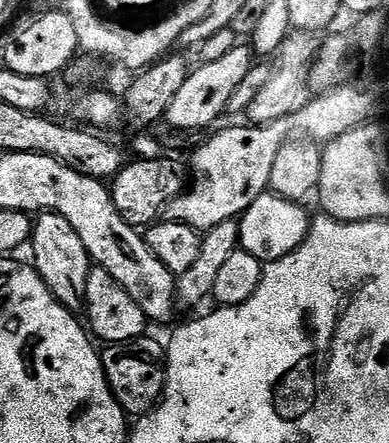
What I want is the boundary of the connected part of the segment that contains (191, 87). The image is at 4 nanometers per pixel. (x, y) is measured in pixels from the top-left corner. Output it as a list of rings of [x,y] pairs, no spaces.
[[[235,46],[228,54],[216,58],[207,64],[199,63],[198,69],[187,75],[186,81],[178,90],[167,105],[164,120],[170,124],[171,129],[179,132],[197,133],[197,128],[206,128],[218,114],[223,110],[228,100],[234,100],[241,84],[247,83],[246,75],[250,72],[251,51],[242,46]]]

